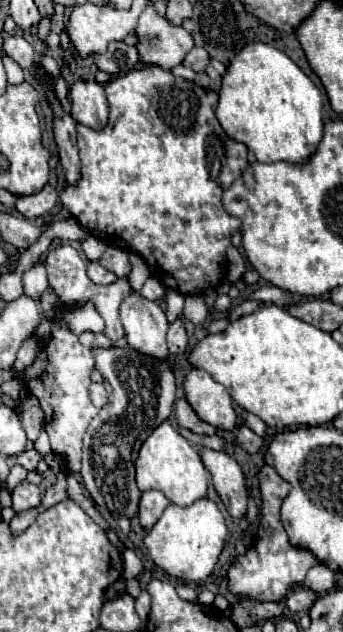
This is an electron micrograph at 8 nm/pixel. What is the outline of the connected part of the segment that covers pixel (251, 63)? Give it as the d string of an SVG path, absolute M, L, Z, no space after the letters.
M247 43L227 65L215 115L227 135L245 143L257 161L301 163L323 137L321 111L319 89L283 51L265 43Z

